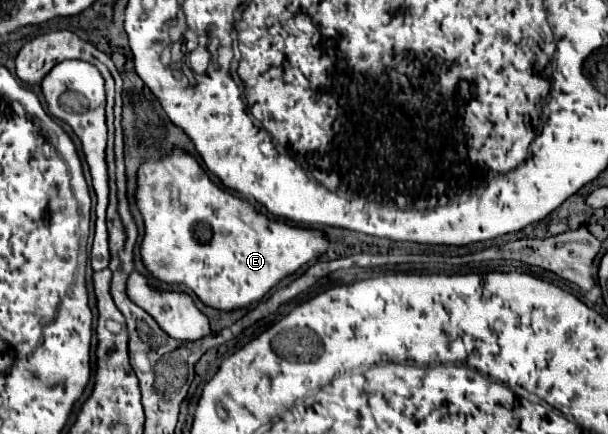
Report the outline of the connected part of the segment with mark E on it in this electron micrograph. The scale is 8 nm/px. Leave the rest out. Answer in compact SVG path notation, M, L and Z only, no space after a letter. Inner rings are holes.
M173 151L161 161L143 163L139 169L137 183L137 205L145 221L141 257L151 277L187 287L203 303L215 309L231 311L259 301L283 277L297 271L301 265L319 257L319 253L327 249L327 239L321 231L297 227L287 223L289 220L269 217L257 211L255 207L251 207L249 201L219 189L199 167L199 163L195 159L185 157L183 153Z

